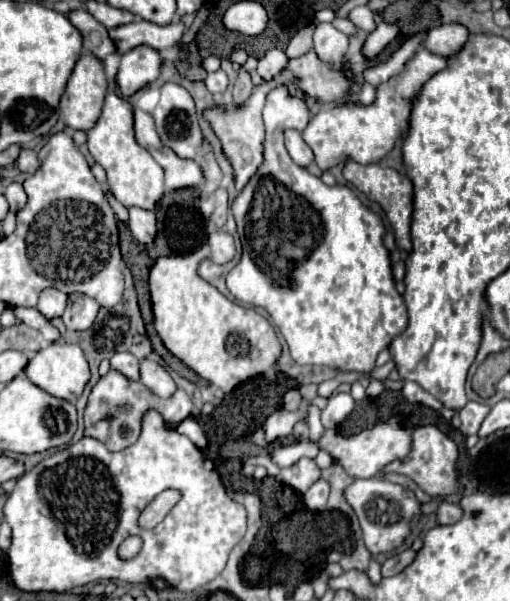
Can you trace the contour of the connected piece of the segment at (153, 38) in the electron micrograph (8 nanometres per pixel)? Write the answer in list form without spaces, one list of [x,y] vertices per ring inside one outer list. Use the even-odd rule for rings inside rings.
[[[132,21],[128,25],[120,25],[108,31],[114,45],[116,45],[116,55],[124,55],[126,51],[146,43],[158,51],[168,49],[176,45],[184,33],[184,25],[180,21],[174,21],[170,25],[156,25],[150,21]]]

